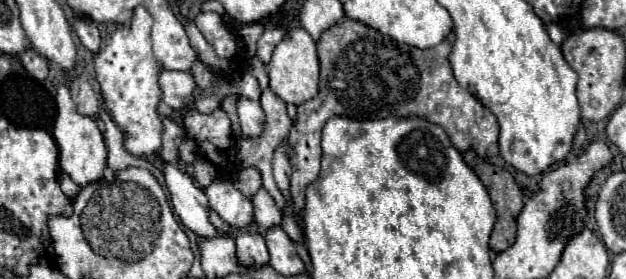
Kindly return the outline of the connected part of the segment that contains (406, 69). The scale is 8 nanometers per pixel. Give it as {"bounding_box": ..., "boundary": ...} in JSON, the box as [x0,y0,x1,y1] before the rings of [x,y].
{"bounding_box":[282,18,498,242],"boundary":[[[344,18],[342,22],[326,28],[318,42],[320,58],[320,90],[318,94],[298,104],[298,114],[290,130],[292,138],[292,176],[290,176],[290,200],[284,208],[282,230],[292,242],[304,242],[302,212],[304,190],[320,174],[320,134],[324,122],[332,114],[348,114],[352,118],[386,118],[386,116],[422,116],[428,122],[436,122],[446,130],[456,150],[476,150],[478,156],[498,154],[498,122],[496,116],[480,104],[468,90],[460,88],[454,80],[448,54],[454,34],[448,34],[440,44],[418,50],[400,48],[390,36],[358,22]]]}

